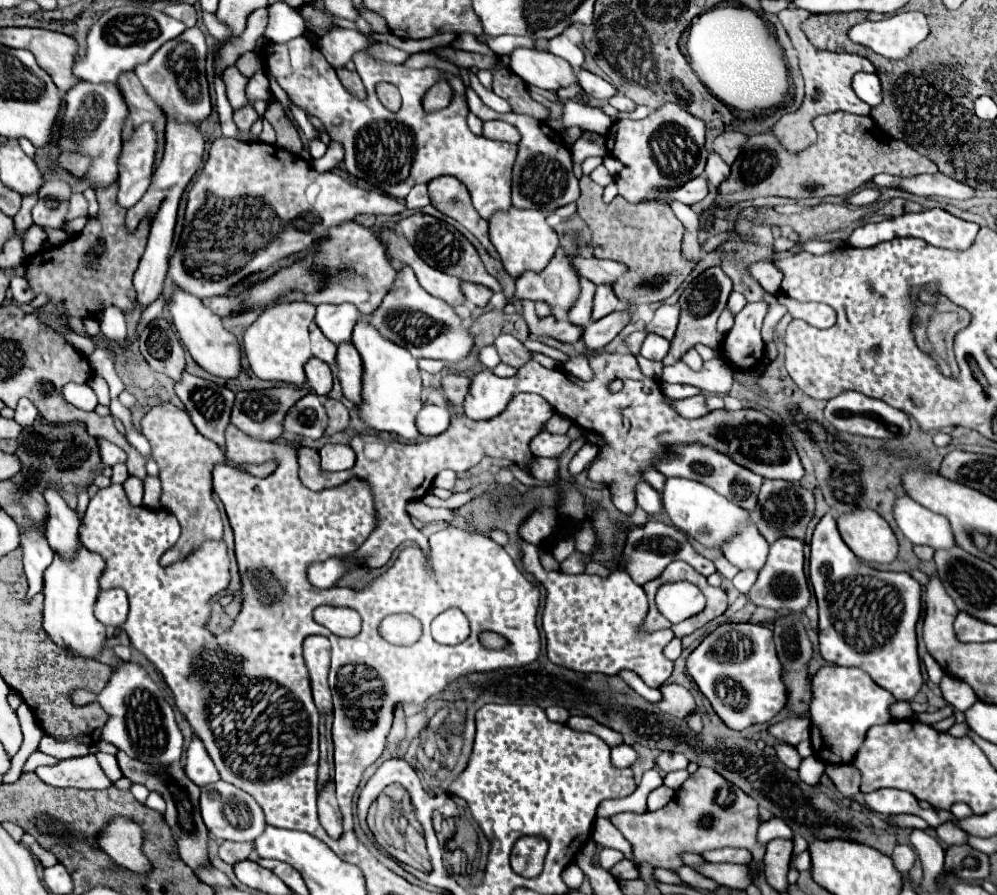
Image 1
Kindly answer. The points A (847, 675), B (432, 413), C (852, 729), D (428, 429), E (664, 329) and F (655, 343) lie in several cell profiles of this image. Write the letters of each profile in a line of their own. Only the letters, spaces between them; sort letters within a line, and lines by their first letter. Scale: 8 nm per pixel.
A C
B D
E
F

